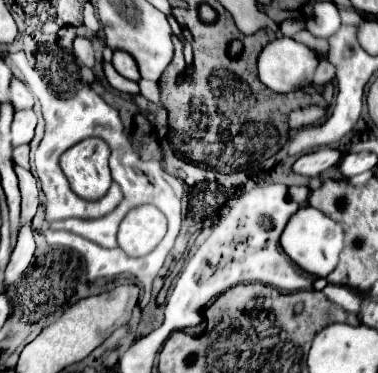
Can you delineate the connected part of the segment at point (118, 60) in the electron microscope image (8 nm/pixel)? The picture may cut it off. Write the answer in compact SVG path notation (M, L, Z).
M115 50L115 54L113 54L113 66L115 66L115 70L121 74L121 76L125 76L127 80L139 80L139 68L137 68L137 64L135 64L135 60L131 58L131 54L129 52L123 52L123 50Z

